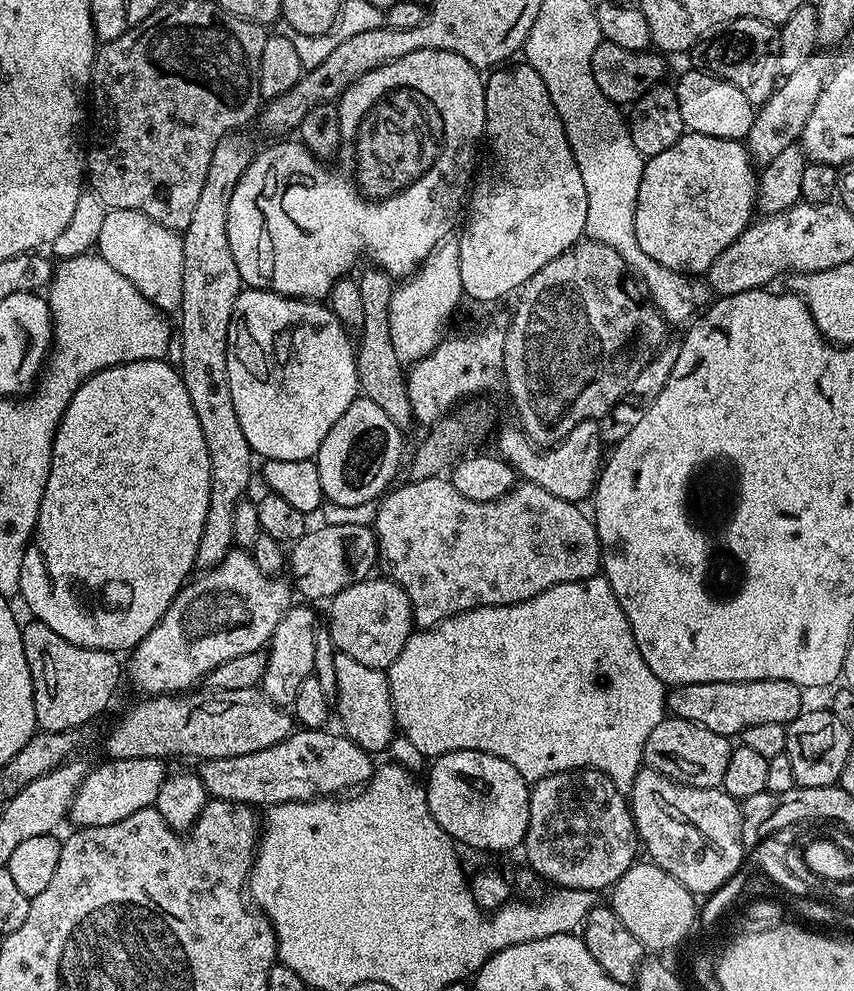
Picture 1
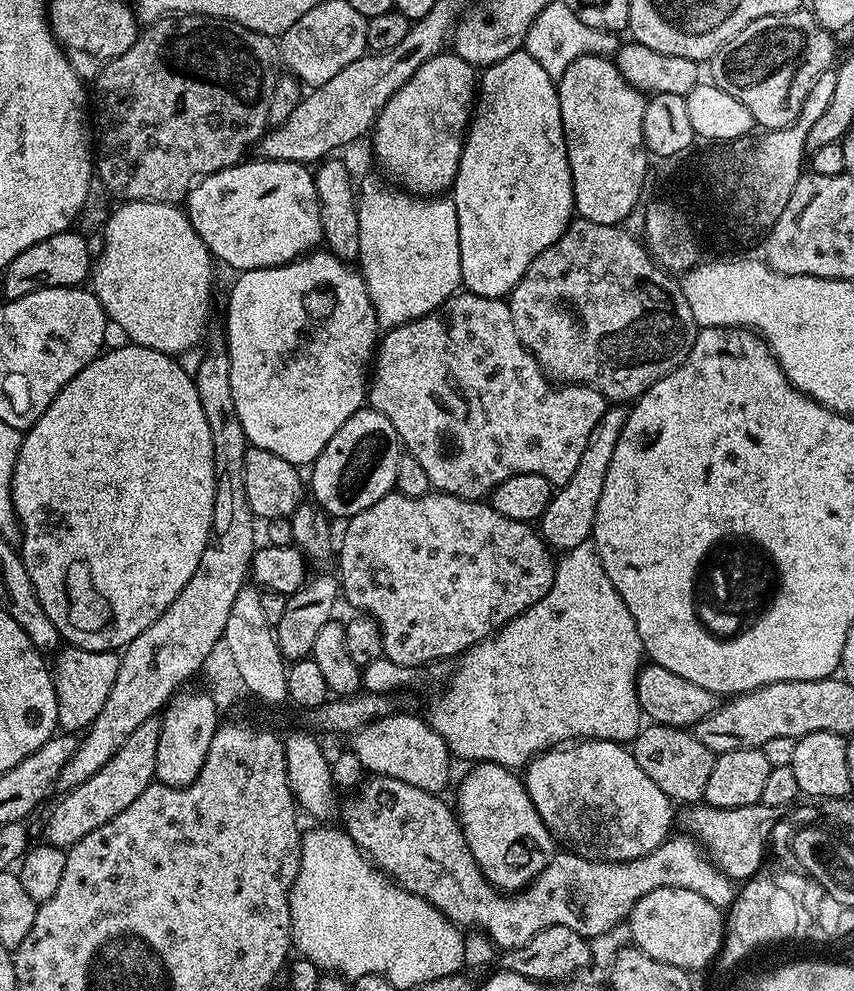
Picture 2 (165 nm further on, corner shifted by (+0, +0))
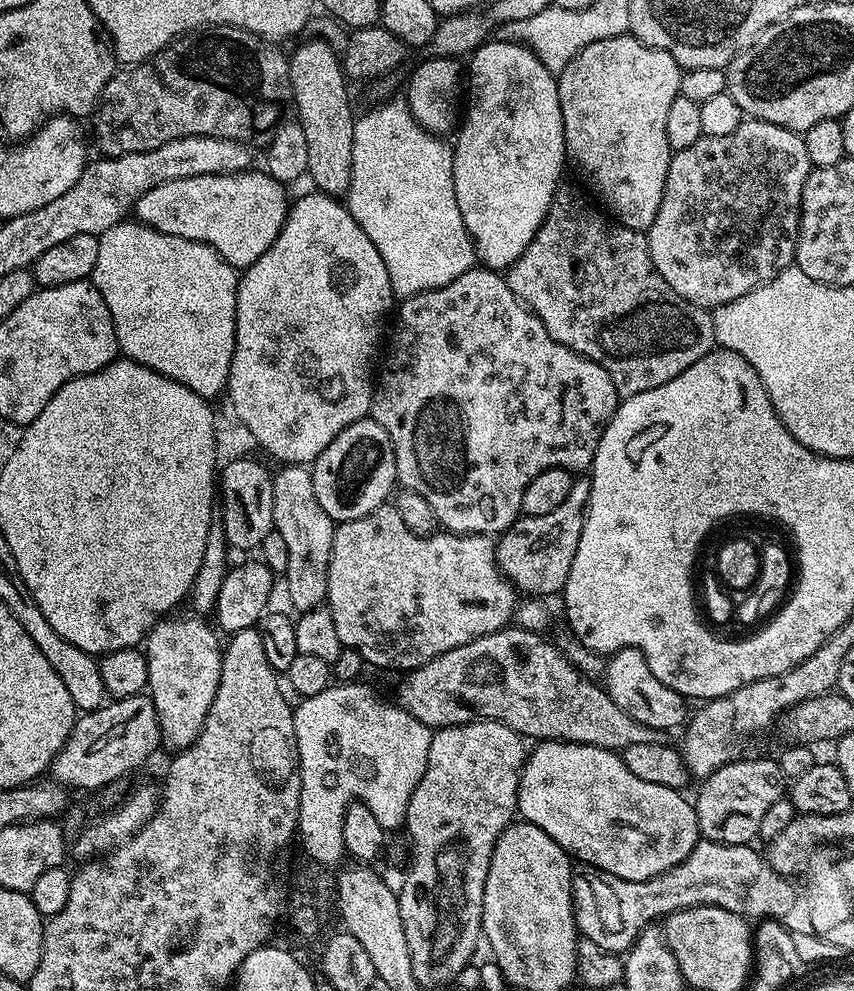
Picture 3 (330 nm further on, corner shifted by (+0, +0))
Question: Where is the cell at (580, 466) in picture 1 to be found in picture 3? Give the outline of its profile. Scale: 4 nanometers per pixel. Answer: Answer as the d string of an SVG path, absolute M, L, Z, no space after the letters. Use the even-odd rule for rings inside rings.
M477 266L466 270L466 274L458 274L458 278L454 278L454 282L450 282L441 288L435 288L429 292L422 294L414 294L407 297L403 301L404 304L395 309L394 320L396 316L396 325L391 325L390 336L392 332L392 341L388 344L388 357L384 360L384 369L379 369L378 379L374 384L374 391L372 394L372 406L370 409L371 419L378 422L378 426L382 426L382 430L386 430L386 434L390 434L390 442L394 446L394 458L396 459L396 478L401 489L409 492L417 492L422 494L422 498L426 498L426 502L430 502L430 506L434 506L434 514L441 529L449 532L456 532L459 536L486 536L489 534L499 534L505 532L515 522L520 519L522 513L520 507L522 506L522 494L526 494L526 486L530 486L530 482L534 482L534 478L538 478L538 474L542 474L551 468L564 468L567 472L573 474L580 474L583 470L591 469L592 459L598 450L598 442L602 438L602 434L606 430L606 426L612 421L612 416L616 412L616 406L621 401L621 396L616 392L614 386L614 378L610 378L610 374L602 366L598 366L598 362L594 362L590 358L586 358L582 354L578 354L574 350L570 350L566 346L562 346L562 342L558 342L550 334L550 330L546 330L546 326L542 326L542 322L535 316L527 306L520 300L520 297L514 295L510 290L507 279L499 271L483 266Z

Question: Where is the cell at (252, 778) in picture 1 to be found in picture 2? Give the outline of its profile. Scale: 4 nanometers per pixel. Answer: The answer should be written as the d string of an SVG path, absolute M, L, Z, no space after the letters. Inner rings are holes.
M372 776L361 783L355 794L349 796L352 797L345 804L343 801L338 816L339 819L344 819L342 827L359 846L361 853L393 884L430 901L444 913L447 920L461 929L483 932L500 950L526 946L526 942L530 942L534 934L550 926L570 926L570 930L586 938L606 934L614 926L625 923L636 903L650 894L650 890L694 890L694 894L702 894L706 902L721 910L731 908L738 891L732 879L704 851L699 839L688 834L676 834L665 840L662 846L658 846L658 850L650 850L650 854L637 860L601 860L572 850L557 851L552 861L532 879L527 888L519 889L515 894L501 894L484 877L474 854L470 854L470 846L466 846L466 838L462 834L455 811L449 805L447 808L437 793L418 790L418 786L410 786L410 782L398 782L398 778Z

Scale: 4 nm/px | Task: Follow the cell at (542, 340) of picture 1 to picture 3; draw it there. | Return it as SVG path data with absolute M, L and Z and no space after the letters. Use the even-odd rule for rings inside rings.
M557 191L538 234L534 234L530 246L526 246L524 253L513 262L511 268L507 269L506 279L510 290L514 295L520 297L524 305L537 316L542 322L542 326L546 326L546 330L550 330L552 337L558 342L562 342L562 346L598 362L598 366L605 368L610 374L610 378L614 378L616 392L621 398L642 394L646 390L654 390L654 386L662 386L666 382L670 382L670 378L682 374L682 370L694 366L694 362L698 362L698 358L702 358L707 352L712 351L716 339L711 315L703 308L695 308L690 302L686 302L681 296L674 294L674 290L670 290L670 286L666 286L666 282L660 277L658 270L654 270L654 262L650 258L648 238L645 233L635 232L613 222L595 203L593 203L594 205L588 204L587 198L582 193L564 191Z

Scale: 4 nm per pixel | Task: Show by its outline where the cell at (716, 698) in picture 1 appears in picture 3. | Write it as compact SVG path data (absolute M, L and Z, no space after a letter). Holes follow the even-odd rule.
M619 648L607 657L603 672L603 689L608 692L615 705L630 714L635 721L642 722L645 726L673 730L676 727L679 729L689 719L689 701L682 694L678 694L678 690L670 690L666 682L658 682L658 678L654 678L650 662L646 662L642 650Z

